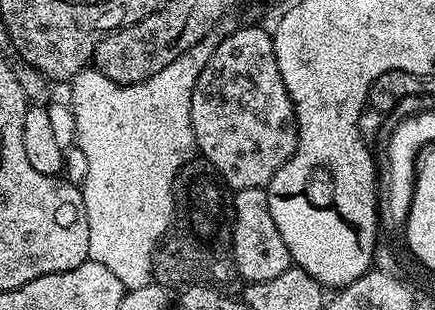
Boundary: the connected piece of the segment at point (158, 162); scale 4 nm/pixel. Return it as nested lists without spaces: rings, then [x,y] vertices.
[[[228,17],[220,21],[213,29],[209,29],[209,33],[205,33],[205,37],[197,45],[193,45],[193,49],[185,49],[185,53],[181,53],[181,57],[177,57],[177,61],[173,61],[169,65],[165,65],[157,73],[153,73],[145,81],[134,83],[133,85],[121,85],[117,81],[109,81],[109,77],[105,77],[105,73],[96,71],[94,66],[88,65],[79,71],[70,79],[69,87],[71,87],[71,115],[75,118],[75,131],[79,134],[79,151],[83,154],[83,159],[87,162],[87,172],[83,175],[83,183],[81,182],[81,190],[83,192],[83,200],[85,201],[85,213],[89,217],[89,253],[88,260],[97,265],[105,265],[105,269],[113,272],[113,277],[117,277],[117,281],[121,281],[124,289],[131,291],[147,286],[153,281],[151,274],[151,259],[155,256],[155,249],[159,246],[160,239],[166,235],[167,230],[171,228],[171,220],[175,218],[175,198],[173,197],[173,181],[177,177],[177,173],[193,158],[196,158],[197,148],[195,146],[195,134],[191,128],[191,98],[193,97],[193,89],[197,85],[197,77],[201,73],[201,69],[205,69],[205,65],[209,61],[209,57],[213,57],[213,53],[217,49],[217,45],[221,45],[221,41],[225,41],[225,37],[229,37],[235,31],[237,26],[236,20]]]

